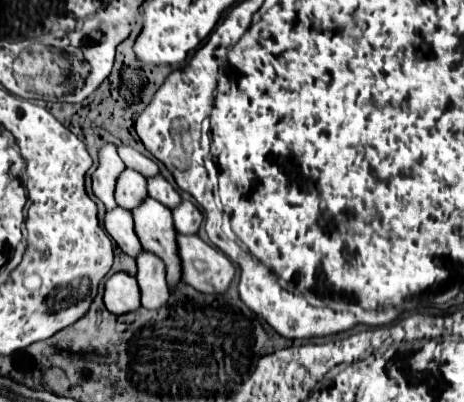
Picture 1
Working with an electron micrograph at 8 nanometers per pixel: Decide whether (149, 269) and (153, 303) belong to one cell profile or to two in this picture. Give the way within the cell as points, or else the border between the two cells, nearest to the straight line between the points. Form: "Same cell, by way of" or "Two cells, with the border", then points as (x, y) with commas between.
Same cell, by way of (154, 286)

